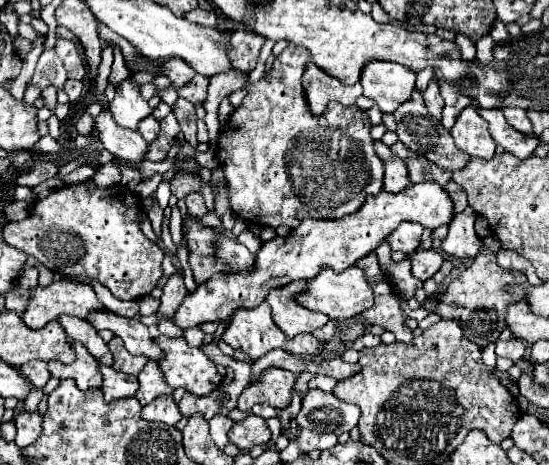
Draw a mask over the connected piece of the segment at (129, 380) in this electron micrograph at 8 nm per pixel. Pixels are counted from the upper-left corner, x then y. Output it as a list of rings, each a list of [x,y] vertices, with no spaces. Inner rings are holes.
[[[101,366],[101,374],[103,374],[103,388],[101,390],[103,390],[105,402],[135,396],[135,392],[139,388],[139,382],[137,382],[135,376],[117,372],[111,366]]]

